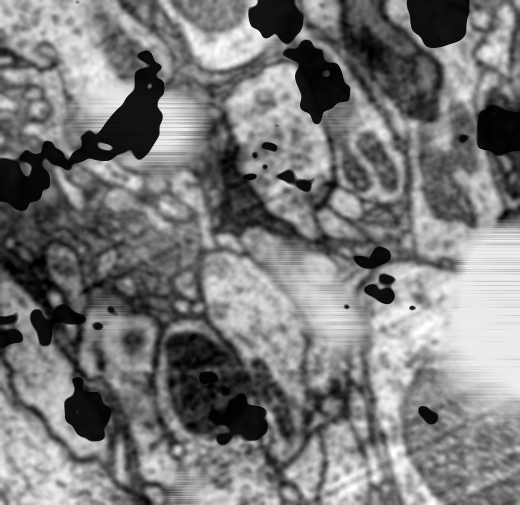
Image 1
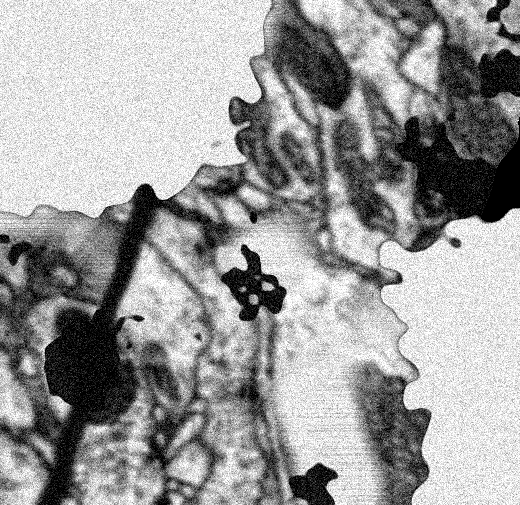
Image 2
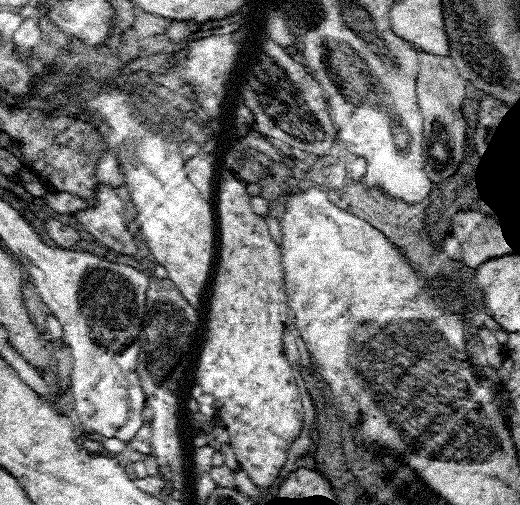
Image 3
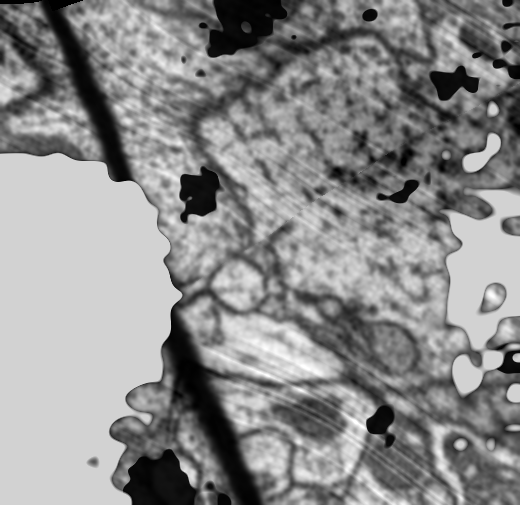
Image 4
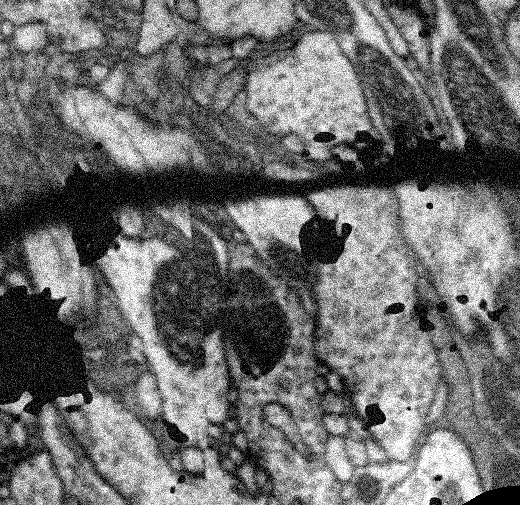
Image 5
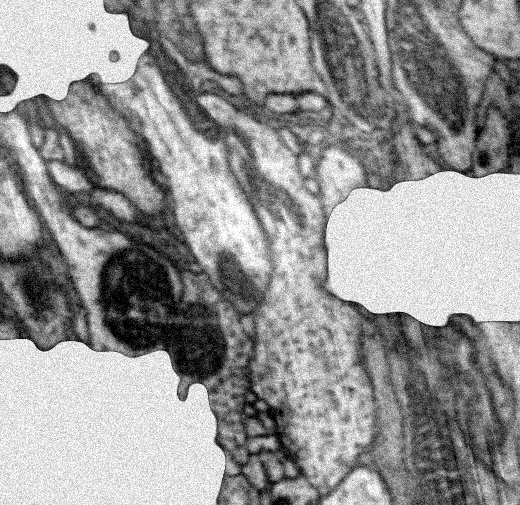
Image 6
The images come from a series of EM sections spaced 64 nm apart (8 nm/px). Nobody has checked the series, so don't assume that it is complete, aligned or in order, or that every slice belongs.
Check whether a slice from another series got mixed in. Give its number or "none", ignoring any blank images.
4

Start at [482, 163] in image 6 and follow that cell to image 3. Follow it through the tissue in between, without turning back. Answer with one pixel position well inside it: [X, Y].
[442, 91]

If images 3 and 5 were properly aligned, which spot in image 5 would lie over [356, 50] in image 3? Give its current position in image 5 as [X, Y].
[477, 70]

